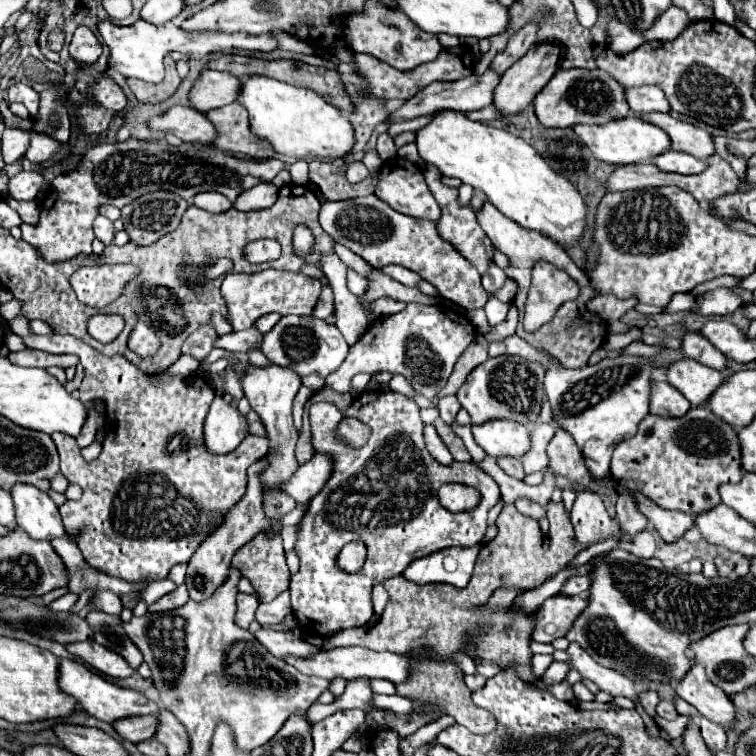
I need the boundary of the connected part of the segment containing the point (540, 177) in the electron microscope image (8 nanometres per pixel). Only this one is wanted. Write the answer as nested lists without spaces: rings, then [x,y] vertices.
[[[456,110],[432,114],[432,120],[415,133],[418,154],[426,164],[436,166],[442,176],[458,178],[482,190],[500,212],[520,222],[520,226],[540,230],[562,246],[572,244],[582,234],[586,216],[584,200],[576,188],[564,176],[556,174],[522,138],[490,124],[474,122]]]

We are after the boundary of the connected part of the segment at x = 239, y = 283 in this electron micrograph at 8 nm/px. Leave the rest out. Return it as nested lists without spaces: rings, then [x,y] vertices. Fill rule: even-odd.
[[[262,270],[256,274],[226,274],[222,282],[222,296],[228,304],[232,330],[238,332],[250,328],[260,316],[268,312],[280,312],[282,316],[310,316],[320,296],[320,282],[314,282],[304,274],[290,274],[280,270]]]

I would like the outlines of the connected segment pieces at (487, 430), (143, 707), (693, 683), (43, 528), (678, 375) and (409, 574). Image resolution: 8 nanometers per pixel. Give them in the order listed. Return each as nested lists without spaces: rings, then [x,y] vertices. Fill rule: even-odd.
[[[508,420],[484,422],[484,426],[472,426],[472,434],[478,446],[484,448],[488,456],[514,456],[520,458],[530,448],[530,436],[524,424]]]
[[[60,658],[60,662],[58,662],[58,686],[62,690],[66,690],[68,696],[72,696],[86,714],[90,714],[98,720],[104,720],[104,722],[114,722],[118,718],[126,718],[126,716],[140,716],[140,714],[156,714],[158,712],[158,704],[150,702],[146,696],[142,696],[134,690],[118,688],[112,682],[106,682],[104,678],[90,672],[84,664],[80,664],[76,660]]]
[[[692,664],[688,674],[684,674],[684,678],[680,678],[680,682],[676,684],[676,694],[698,708],[704,718],[726,728],[734,724],[736,708],[732,706],[728,696],[706,678],[702,666]]]
[[[16,484],[12,486],[10,494],[14,500],[18,526],[34,540],[50,540],[64,534],[58,506],[52,502],[48,492],[36,490],[36,486]]]
[[[682,358],[678,362],[668,364],[666,378],[688,398],[692,406],[702,406],[710,398],[710,394],[722,384],[724,374],[696,360]]]
[[[480,546],[474,548],[448,548],[424,558],[416,558],[404,570],[404,576],[410,582],[428,584],[428,582],[448,582],[456,588],[464,588],[472,576],[474,562],[478,558]]]

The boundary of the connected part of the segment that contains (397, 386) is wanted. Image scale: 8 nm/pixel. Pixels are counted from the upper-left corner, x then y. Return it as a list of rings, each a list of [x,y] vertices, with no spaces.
[[[394,374],[394,380],[390,380],[388,386],[390,386],[394,392],[400,392],[400,394],[404,394],[404,396],[408,396],[408,398],[412,398],[412,394],[414,394],[412,386],[408,384],[408,380],[406,380],[402,374]]]

